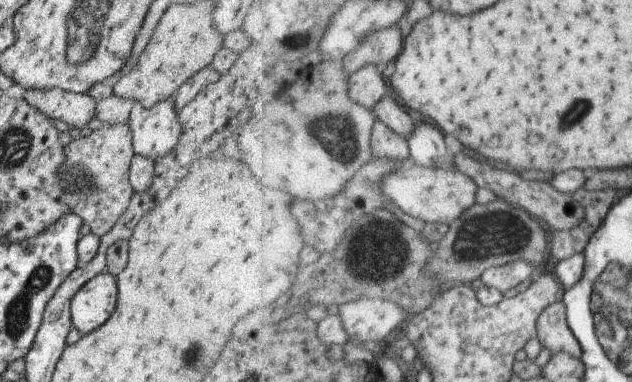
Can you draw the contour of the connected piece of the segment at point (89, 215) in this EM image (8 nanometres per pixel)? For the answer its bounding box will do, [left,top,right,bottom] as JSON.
[56,121,135,239]

